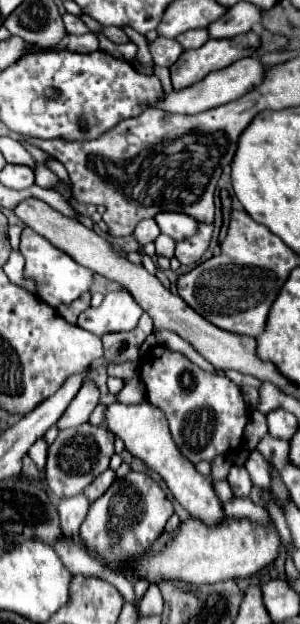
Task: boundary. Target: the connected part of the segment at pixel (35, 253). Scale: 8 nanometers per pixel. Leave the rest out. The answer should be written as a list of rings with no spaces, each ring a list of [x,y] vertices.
[[[25,228],[21,234],[21,254],[25,256],[25,276],[37,282],[39,298],[53,308],[57,308],[59,304],[73,302],[91,286],[93,272],[79,266],[71,256],[67,256],[63,250],[57,250],[53,244],[49,244],[49,240],[29,228]]]

